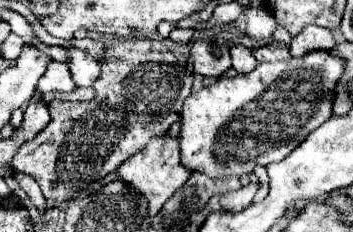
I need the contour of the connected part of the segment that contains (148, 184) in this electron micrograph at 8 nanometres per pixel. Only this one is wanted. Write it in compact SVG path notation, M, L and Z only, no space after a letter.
M158 136L154 138L144 152L138 152L130 156L118 170L118 180L126 182L136 194L144 196L148 200L148 214L156 216L164 202L190 178L190 172L180 164L180 148L178 148L178 138L166 138Z

